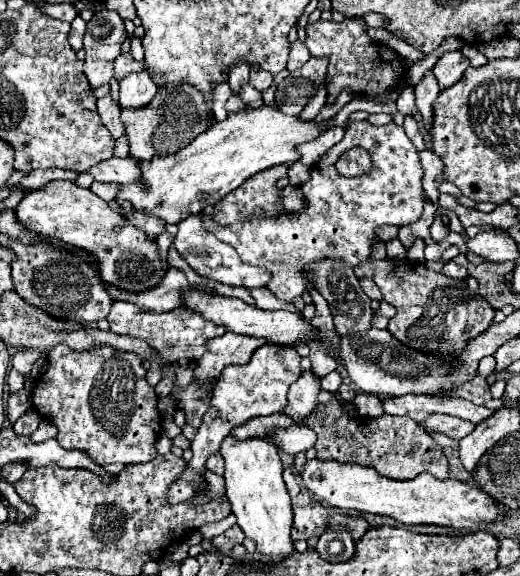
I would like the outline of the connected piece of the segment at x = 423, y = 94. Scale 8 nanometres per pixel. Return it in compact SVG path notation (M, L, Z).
M428 70L422 76L422 80L416 84L414 92L416 92L416 106L422 114L422 122L426 128L430 128L432 126L432 102L440 94L440 88L436 84L436 76L432 74L432 70Z

